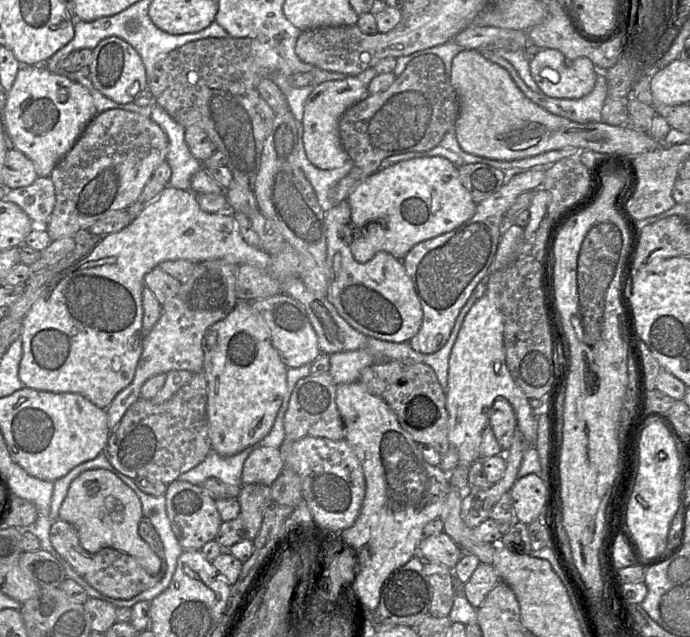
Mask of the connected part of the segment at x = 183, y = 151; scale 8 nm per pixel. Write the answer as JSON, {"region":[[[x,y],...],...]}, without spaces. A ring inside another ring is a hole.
{"region":[[[156,102],[152,104],[150,119],[161,127],[168,138],[166,161],[171,168],[168,186],[191,191],[191,179],[203,167],[189,151],[185,142],[185,128],[171,118]]]}

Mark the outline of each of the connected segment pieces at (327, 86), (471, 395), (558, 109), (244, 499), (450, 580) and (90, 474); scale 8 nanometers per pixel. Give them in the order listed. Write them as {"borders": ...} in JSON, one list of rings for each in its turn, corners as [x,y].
{"borders":[[[[355,76],[314,86],[305,101],[302,120],[305,152],[314,166],[322,170],[332,170],[341,167],[349,159],[339,137],[339,120],[349,107],[368,95],[368,87]]],[[[504,270],[490,275],[484,295],[477,300],[464,318],[449,358],[448,385],[445,394],[448,412],[448,439],[450,446],[454,446],[458,451],[459,464],[464,466],[470,466],[474,461],[480,460],[479,446],[482,431],[489,424],[490,410],[498,397],[507,399],[512,405],[516,415],[517,428],[523,438],[530,445],[534,445],[537,439],[537,417],[529,404],[529,399],[516,385],[506,365],[503,315],[499,309],[503,277]]],[[[479,48],[477,50],[479,50],[480,53],[483,54],[491,62],[496,63],[499,66],[506,69],[511,75],[515,84],[521,90],[521,92],[533,103],[537,104],[538,106],[542,107],[543,109],[545,109],[546,111],[554,115],[567,118],[574,122],[578,122],[578,123],[602,122],[602,108],[607,99],[607,83],[604,75],[602,75],[600,70],[597,69],[597,79],[596,79],[595,87],[588,95],[579,99],[553,98],[544,93],[538,93],[531,90],[521,79],[521,77],[519,76],[514,66],[506,59],[500,56],[497,56],[492,49],[502,49],[502,48]]],[[[243,485],[237,499],[240,504],[238,517],[222,522],[214,539],[223,549],[229,549],[243,540],[253,541],[256,537],[262,524],[264,511],[271,503],[270,486]]],[[[426,563],[423,571],[430,584],[429,615],[434,618],[448,617],[456,597],[453,569],[441,563]]],[[[106,469],[86,470],[70,484],[58,519],[70,523],[78,532],[81,546],[90,553],[111,547],[132,557],[151,575],[157,574],[161,560],[139,535],[142,504],[136,493]]]]}

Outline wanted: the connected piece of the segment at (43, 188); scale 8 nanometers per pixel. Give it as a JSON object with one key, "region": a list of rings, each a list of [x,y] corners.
{"region":[[[49,176],[38,177],[29,186],[7,190],[5,199],[17,204],[36,227],[46,227],[56,203],[55,187]]]}

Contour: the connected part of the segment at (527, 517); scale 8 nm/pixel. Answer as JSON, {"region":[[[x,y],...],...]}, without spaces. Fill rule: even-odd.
{"region":[[[534,473],[518,478],[510,490],[513,500],[515,520],[529,525],[535,520],[542,520],[542,513],[546,498],[546,484],[543,479]]]}

